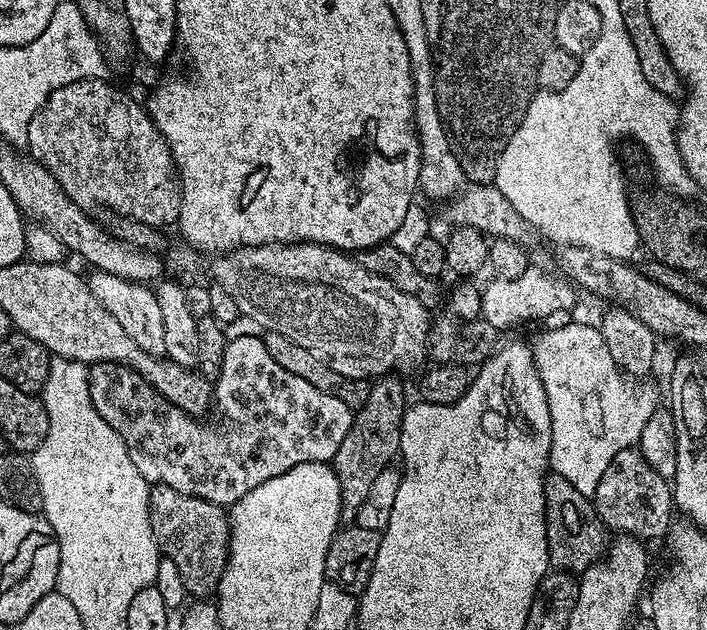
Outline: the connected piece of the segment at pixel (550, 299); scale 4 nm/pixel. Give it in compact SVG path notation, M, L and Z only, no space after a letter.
M530 266L521 278L498 279L493 277L482 288L482 312L481 319L490 322L497 331L524 322L534 320L548 320L556 312L573 311L576 302L575 287L569 281L554 278L544 271Z

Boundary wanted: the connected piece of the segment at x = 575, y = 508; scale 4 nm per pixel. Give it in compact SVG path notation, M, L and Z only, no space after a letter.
M555 474L545 476L544 493L546 542L551 567L561 572L582 574L607 552L610 543L609 529L604 527L597 516L595 503L586 494L581 494L575 486L570 486L566 478Z

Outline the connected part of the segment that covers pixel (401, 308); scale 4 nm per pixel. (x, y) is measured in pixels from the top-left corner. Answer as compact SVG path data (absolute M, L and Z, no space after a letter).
M254 244L240 246L229 252L232 253L222 257L213 266L212 276L216 279L215 283L218 287L226 294L230 294L230 298L234 298L237 313L243 319L245 316L246 319L253 320L260 330L277 331L278 334L284 334L287 339L298 343L299 346L314 354L314 357L325 364L330 372L336 372L348 380L364 382L369 379L367 376L379 378L395 372L405 374L404 372L412 372L415 368L423 369L425 367L424 359L428 356L428 331L432 328L432 320L428 317L431 316L430 310L422 302L418 302L417 298L398 290L398 286L394 282L364 269L351 255L341 252L338 248L327 248L325 244Z

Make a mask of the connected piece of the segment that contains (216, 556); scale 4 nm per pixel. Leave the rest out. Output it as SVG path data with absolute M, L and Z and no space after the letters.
M153 484L149 487L148 509L150 510L150 526L156 544L159 546L162 556L178 566L187 595L192 598L211 597L220 584L224 567L228 561L227 511L219 504L211 504L202 498L194 498L190 494L178 494L178 490L170 490L170 486L161 484Z

